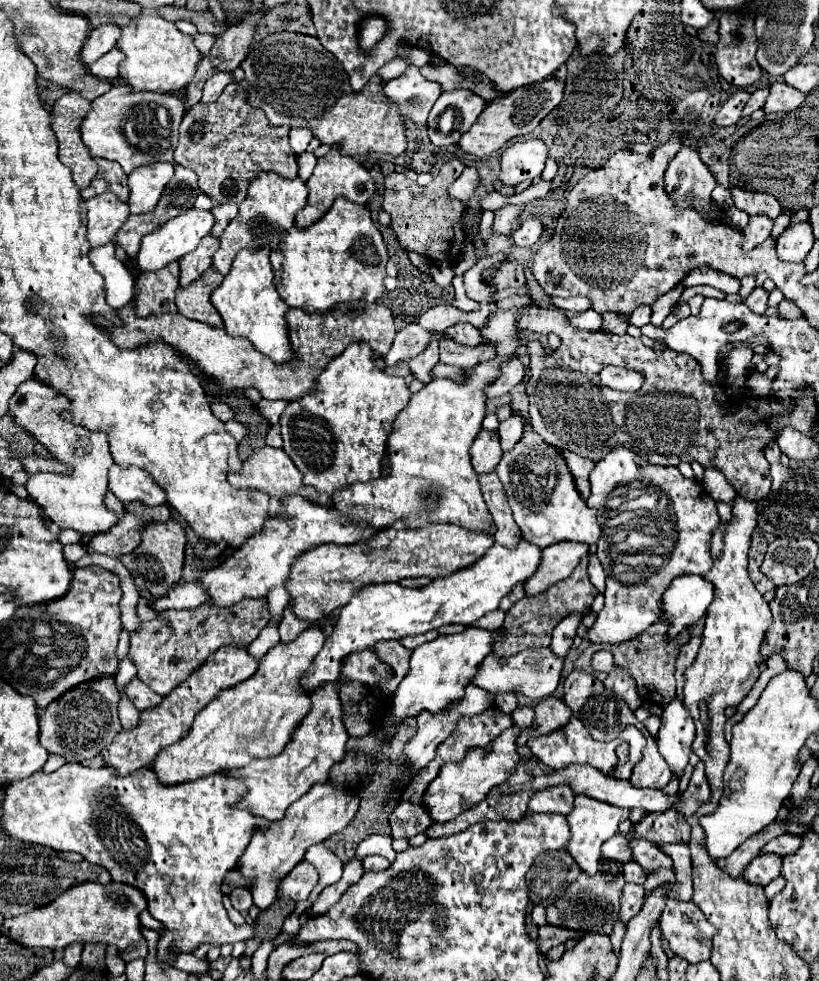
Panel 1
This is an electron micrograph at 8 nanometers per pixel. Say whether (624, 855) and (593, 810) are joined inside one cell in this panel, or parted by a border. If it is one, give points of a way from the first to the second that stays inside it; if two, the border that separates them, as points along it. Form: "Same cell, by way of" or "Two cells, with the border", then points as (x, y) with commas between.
Two cells, with the border (603, 861), (603, 843), (605, 843), (605, 841), (608, 841), (613, 835), (616, 835), (618, 833)

